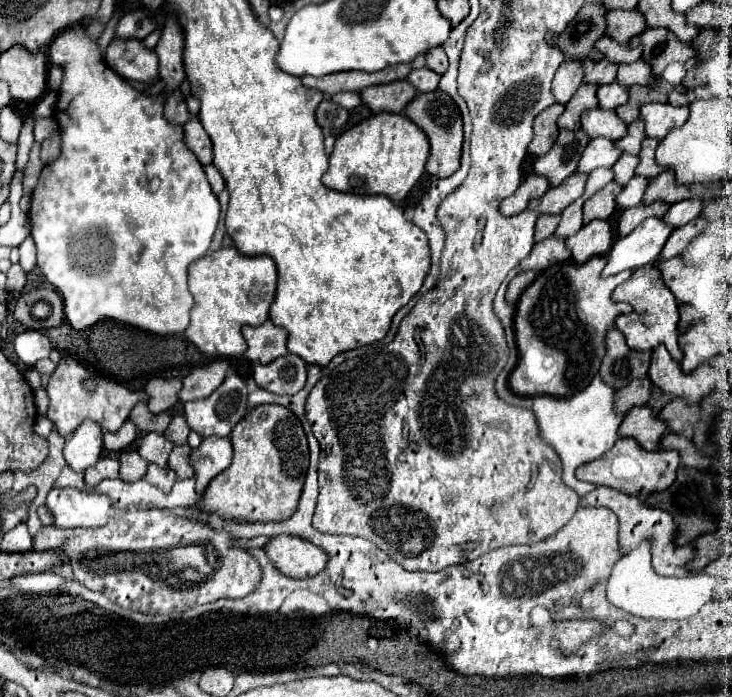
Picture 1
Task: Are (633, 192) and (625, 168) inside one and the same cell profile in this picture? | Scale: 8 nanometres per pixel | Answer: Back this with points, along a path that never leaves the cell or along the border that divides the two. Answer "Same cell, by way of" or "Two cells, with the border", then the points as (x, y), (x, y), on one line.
Two cells, with the border (622, 187), (625, 187), (629, 183), (629, 180), (632, 180), (636, 175)

